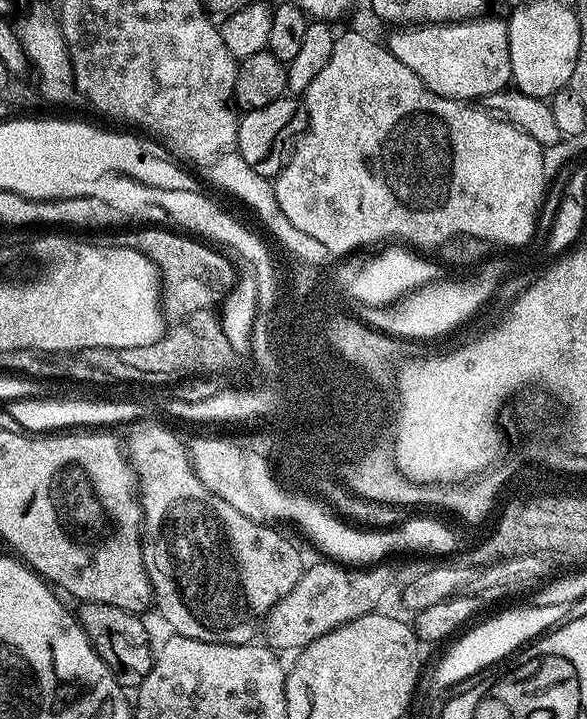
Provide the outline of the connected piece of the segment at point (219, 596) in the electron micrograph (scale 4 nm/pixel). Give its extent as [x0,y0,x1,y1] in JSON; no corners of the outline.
[126,422,306,644]

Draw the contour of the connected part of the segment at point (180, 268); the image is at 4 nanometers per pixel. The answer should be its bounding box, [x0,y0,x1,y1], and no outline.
[115,226,238,374]

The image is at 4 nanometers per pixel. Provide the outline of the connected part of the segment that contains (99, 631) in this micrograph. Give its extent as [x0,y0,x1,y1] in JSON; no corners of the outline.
[78,602,154,690]

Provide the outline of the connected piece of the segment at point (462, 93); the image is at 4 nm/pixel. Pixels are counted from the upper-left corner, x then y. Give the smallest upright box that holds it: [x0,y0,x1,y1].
[386,18,512,102]

